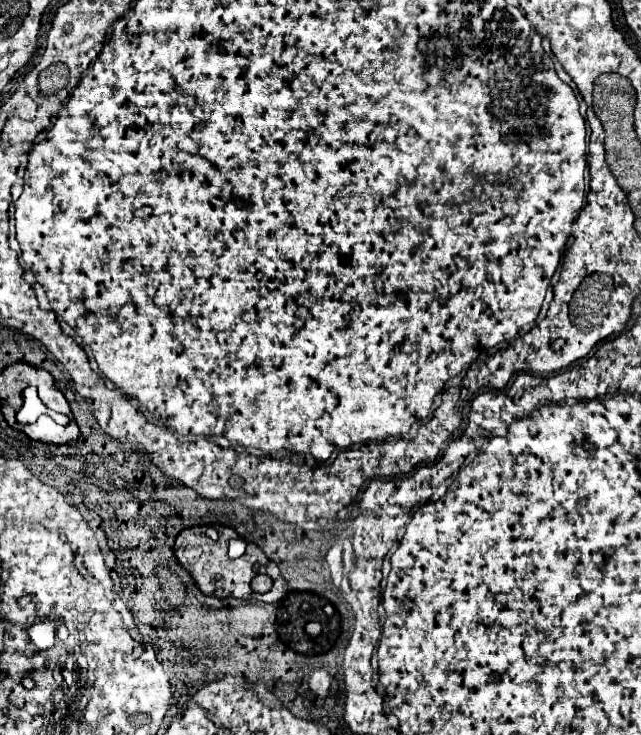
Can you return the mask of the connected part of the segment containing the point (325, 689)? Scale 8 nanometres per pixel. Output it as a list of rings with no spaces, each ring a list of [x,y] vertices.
[[[324,669],[313,670],[311,676],[309,676],[309,688],[311,688],[311,692],[317,694],[317,696],[320,696],[321,698],[329,696],[331,682],[332,677]]]

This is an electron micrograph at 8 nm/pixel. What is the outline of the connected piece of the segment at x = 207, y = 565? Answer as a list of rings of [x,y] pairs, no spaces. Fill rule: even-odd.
[[[193,526],[193,528],[185,528],[183,532],[179,532],[177,540],[175,540],[175,546],[173,546],[173,552],[179,560],[179,564],[191,574],[191,578],[195,580],[195,584],[199,586],[199,590],[207,596],[219,596],[219,598],[255,598],[255,600],[261,600],[261,602],[279,602],[285,594],[287,594],[287,582],[281,578],[279,574],[279,568],[275,562],[271,562],[259,546],[255,544],[247,544],[247,550],[241,558],[237,560],[231,560],[227,556],[227,542],[231,538],[235,538],[237,534],[231,536],[231,532],[235,532],[233,528],[217,528],[217,536],[219,538],[211,538],[207,536],[207,530],[209,526]],[[257,574],[267,574],[273,578],[273,588],[267,592],[267,594],[257,594],[251,590],[251,580],[257,576]]]

